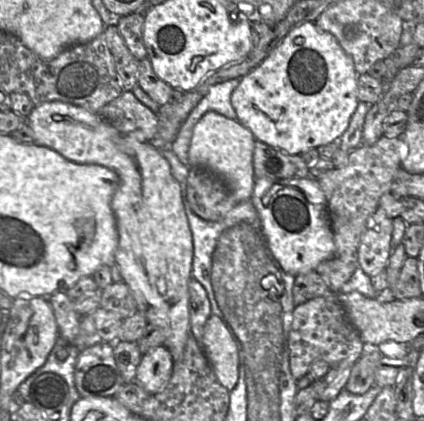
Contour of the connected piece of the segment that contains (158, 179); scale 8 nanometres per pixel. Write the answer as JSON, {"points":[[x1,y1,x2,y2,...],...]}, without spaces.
{"points":[[62,101,34,106,26,123,33,130,35,144,51,148,72,162,100,165,118,174,120,181,111,203,118,231,115,263,119,267,122,281,135,299,137,311,145,316,148,324,162,330,165,335,163,345,171,353,173,361,181,359,190,336,189,281,192,278,193,240,181,199,180,185,162,151,149,142,140,142,122,134,99,114]]}

